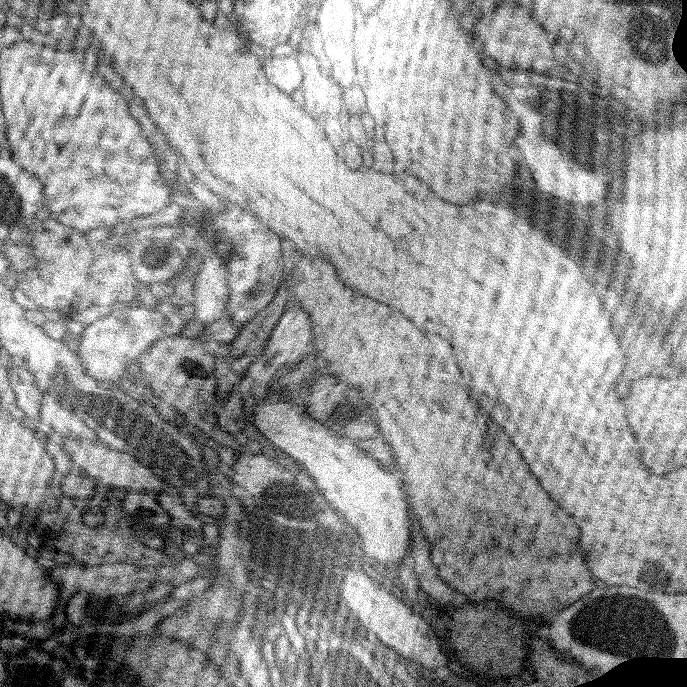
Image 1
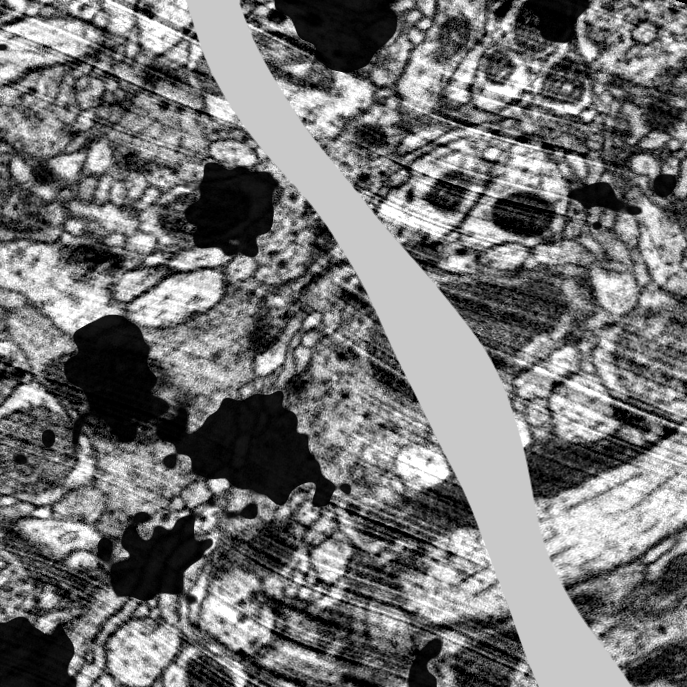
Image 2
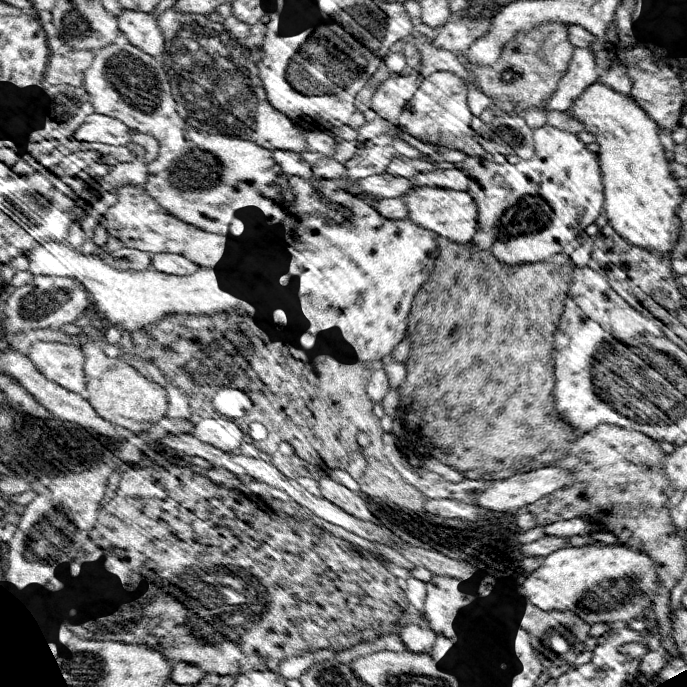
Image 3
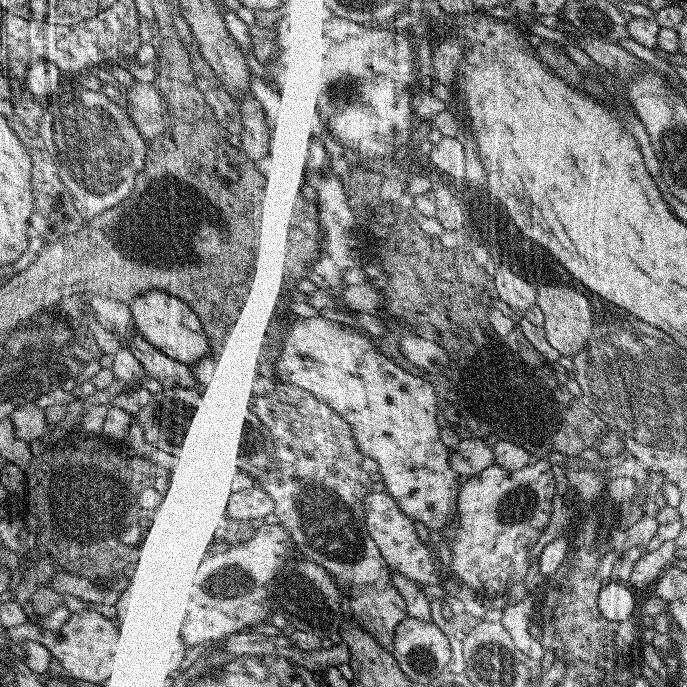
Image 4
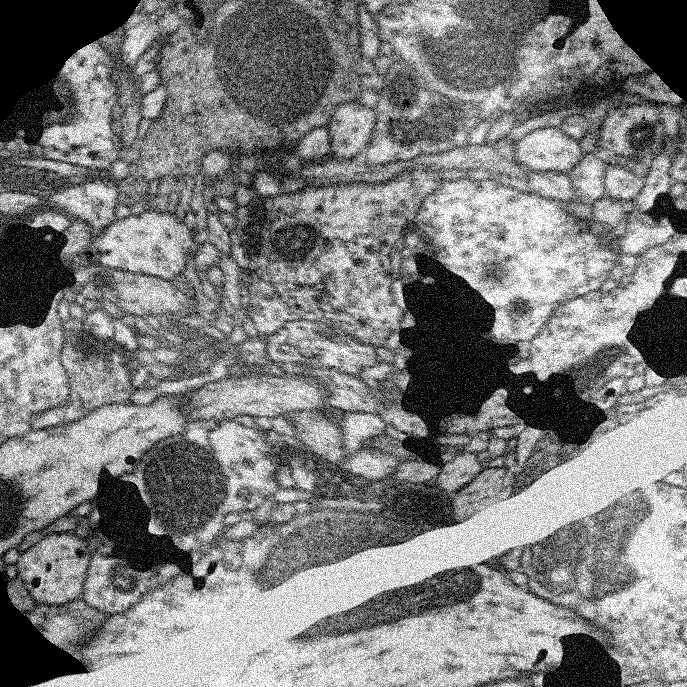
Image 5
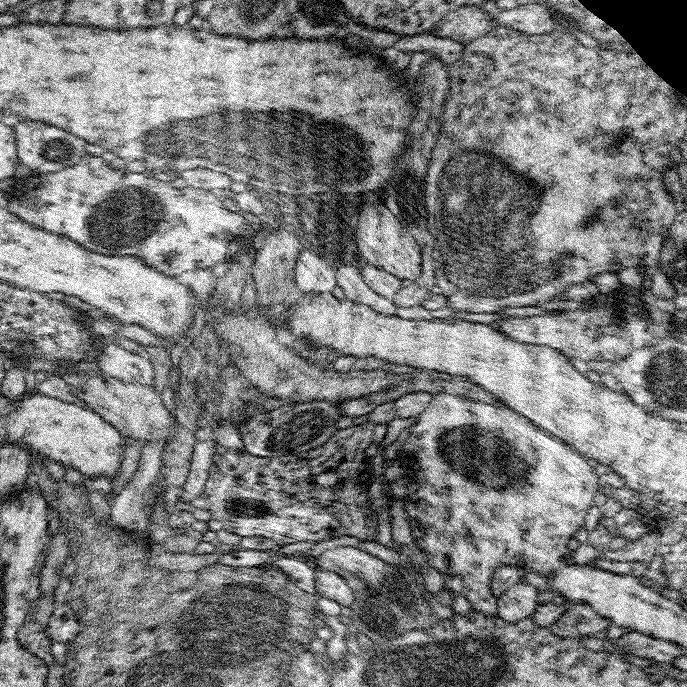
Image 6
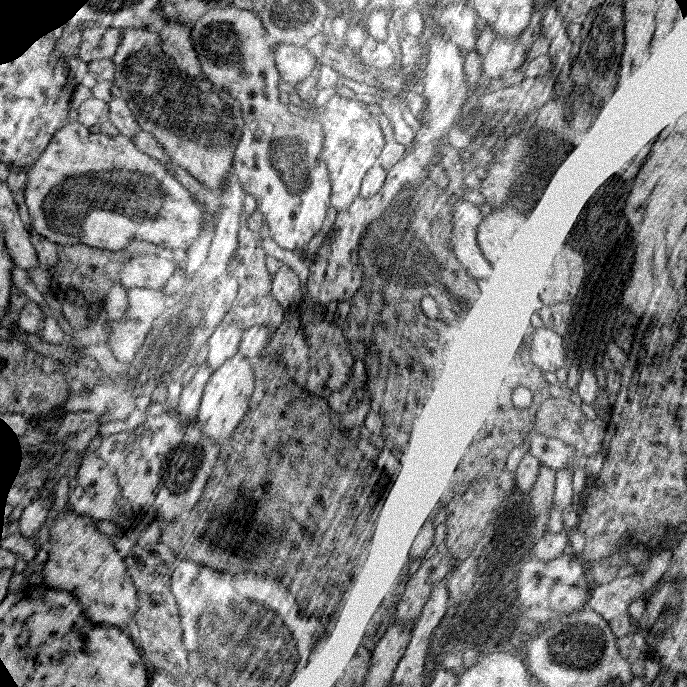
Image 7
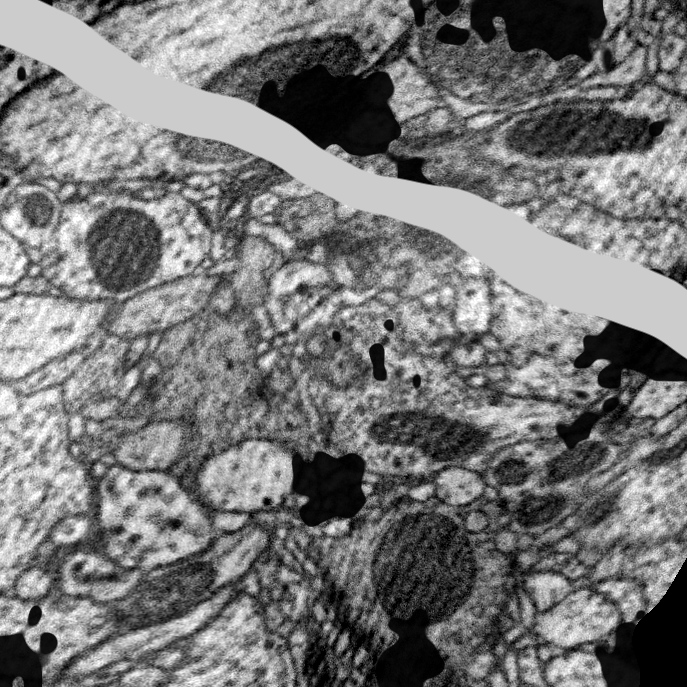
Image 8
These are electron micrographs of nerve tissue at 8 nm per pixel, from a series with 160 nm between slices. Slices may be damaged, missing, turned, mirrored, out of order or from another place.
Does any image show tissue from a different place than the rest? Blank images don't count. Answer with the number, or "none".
1

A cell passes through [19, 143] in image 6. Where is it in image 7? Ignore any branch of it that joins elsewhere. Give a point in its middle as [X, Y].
[576, 657]

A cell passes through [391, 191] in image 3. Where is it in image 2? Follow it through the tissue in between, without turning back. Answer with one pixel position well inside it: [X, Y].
[214, 254]

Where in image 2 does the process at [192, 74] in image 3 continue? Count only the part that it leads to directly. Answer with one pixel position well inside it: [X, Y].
[459, 22]

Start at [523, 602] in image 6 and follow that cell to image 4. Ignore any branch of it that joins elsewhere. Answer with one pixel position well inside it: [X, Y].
[419, 651]

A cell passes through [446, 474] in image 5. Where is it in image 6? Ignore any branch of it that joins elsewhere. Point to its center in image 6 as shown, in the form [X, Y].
[383, 284]

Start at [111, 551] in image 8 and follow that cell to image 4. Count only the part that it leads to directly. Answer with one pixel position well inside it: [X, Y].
[92, 144]

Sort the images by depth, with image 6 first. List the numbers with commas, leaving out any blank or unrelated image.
6, 5, 8, 4, 2, 7, 3

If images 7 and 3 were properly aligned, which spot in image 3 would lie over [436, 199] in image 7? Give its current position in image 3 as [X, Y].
[148, 327]

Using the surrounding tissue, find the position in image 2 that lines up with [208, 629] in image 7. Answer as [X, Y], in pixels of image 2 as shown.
[20, 433]

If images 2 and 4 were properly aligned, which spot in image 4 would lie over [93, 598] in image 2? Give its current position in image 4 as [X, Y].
[184, 0]

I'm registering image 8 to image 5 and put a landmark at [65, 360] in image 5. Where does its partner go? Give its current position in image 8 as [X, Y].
[69, 419]

